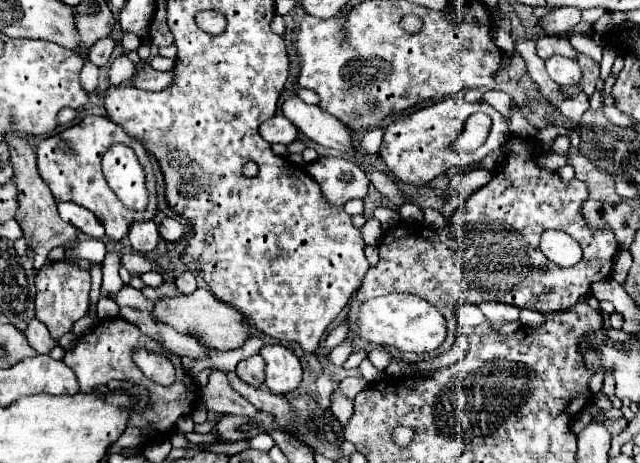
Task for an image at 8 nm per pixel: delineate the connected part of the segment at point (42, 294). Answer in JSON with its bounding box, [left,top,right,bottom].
[35,261,91,341]

